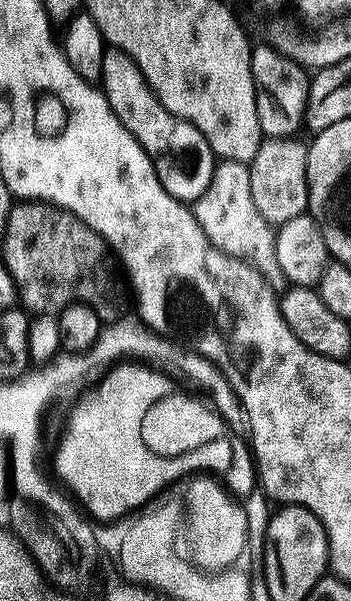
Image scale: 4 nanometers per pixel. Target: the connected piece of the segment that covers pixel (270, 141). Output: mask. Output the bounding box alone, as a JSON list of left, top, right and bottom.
[250,136,308,226]

